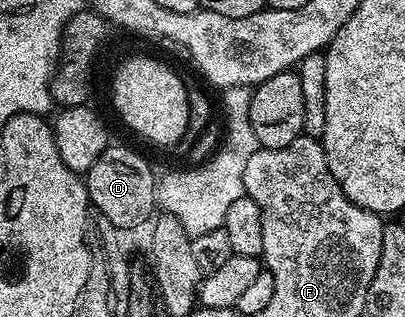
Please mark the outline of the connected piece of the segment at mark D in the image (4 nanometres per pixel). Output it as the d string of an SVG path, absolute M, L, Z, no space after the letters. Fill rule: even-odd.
M107 145L96 164L85 171L84 181L91 207L104 212L104 216L112 220L119 232L126 232L141 222L151 221L150 213L156 210L156 174L154 178L149 160L144 155L137 154L132 147Z

